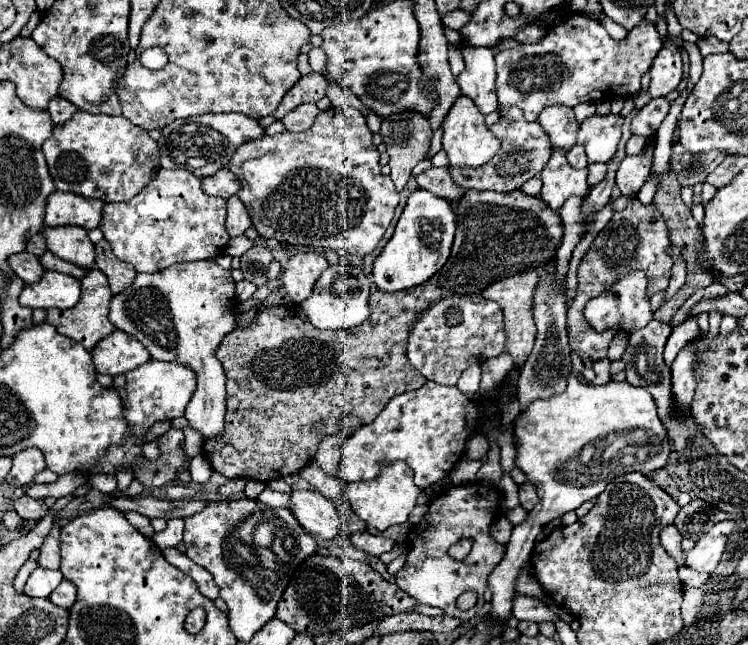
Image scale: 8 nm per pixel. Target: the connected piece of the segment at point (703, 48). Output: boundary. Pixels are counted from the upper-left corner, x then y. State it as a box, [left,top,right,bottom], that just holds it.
[697,36,729,56]

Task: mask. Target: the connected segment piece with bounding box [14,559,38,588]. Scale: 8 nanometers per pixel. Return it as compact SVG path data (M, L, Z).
M31 559L27 560L27 562L25 562L25 564L20 568L17 574L17 577L14 581L14 588L15 588L15 583L20 587L25 586L28 577L37 566L38 564L36 561L33 561Z

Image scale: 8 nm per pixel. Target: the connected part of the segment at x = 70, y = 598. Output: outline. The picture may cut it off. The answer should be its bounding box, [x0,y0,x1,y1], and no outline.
[49,580,75,608]

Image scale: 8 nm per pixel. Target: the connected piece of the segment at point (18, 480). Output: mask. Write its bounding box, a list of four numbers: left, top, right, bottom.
[5,448,45,486]

